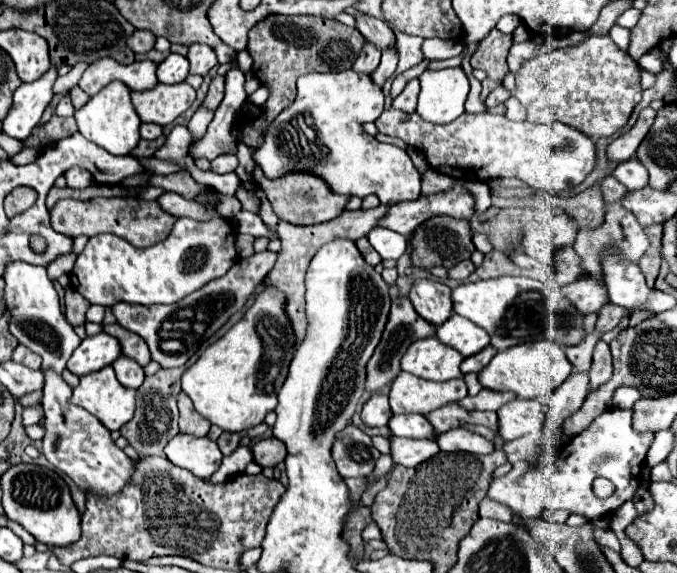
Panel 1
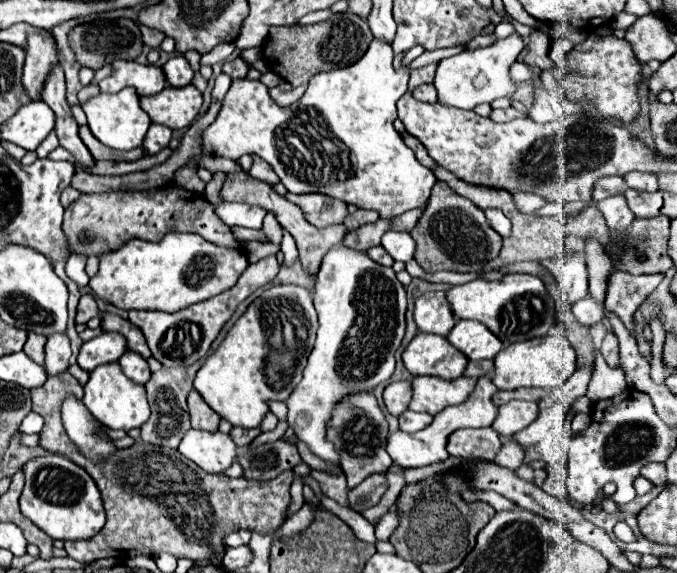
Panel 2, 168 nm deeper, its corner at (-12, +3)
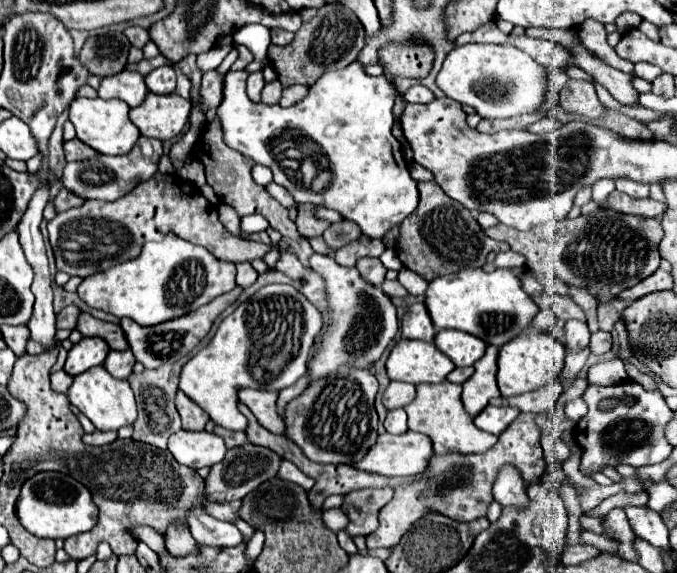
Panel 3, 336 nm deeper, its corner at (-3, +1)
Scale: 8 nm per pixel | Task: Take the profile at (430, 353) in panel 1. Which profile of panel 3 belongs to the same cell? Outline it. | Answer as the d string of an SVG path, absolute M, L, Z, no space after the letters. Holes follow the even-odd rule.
M401 338L387 358L389 378L409 384L443 382L453 368L455 364L451 358L447 358L447 354L443 354L433 342L425 340Z

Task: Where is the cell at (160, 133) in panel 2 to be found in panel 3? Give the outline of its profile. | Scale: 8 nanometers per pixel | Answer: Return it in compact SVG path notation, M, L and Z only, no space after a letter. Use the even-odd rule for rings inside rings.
M141 136L137 140L137 144L133 146L133 150L125 156L97 156L93 160L85 160L85 162L69 162L63 170L61 182L67 190L75 192L77 196L89 200L89 198L97 198L97 200L117 200L123 194L127 194L129 190L133 190L139 182L149 180L155 172L157 172L157 162L159 156L163 154L161 142L155 138L147 138Z

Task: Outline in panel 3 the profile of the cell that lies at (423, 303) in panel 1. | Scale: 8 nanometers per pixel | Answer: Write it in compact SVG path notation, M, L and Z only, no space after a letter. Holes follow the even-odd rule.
M417 302L407 310L401 322L401 332L403 332L403 338L415 338L415 340L427 340L427 342L435 338L437 330L423 302Z

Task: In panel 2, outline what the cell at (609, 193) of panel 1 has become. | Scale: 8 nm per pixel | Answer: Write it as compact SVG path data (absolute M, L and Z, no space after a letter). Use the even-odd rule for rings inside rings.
M620 176L600 178L600 180L596 180L596 184L594 184L592 200L598 202L598 200L604 200L606 196L612 196L612 194L616 194L616 192L622 192L622 186L624 186L624 180L622 180Z

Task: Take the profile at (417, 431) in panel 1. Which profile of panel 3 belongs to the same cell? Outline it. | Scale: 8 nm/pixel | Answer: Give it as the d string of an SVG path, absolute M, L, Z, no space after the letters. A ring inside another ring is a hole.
M391 410L387 412L387 418L385 418L385 430L391 432L391 434L403 434L407 432L407 414L405 410Z

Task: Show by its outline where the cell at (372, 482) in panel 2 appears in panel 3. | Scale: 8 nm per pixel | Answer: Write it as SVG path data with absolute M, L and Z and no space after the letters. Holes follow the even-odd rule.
M339 506L339 508L329 508L323 512L323 518L327 522L327 526L333 530L333 532L339 532L341 528L345 528L349 524L349 518L347 518L347 512Z

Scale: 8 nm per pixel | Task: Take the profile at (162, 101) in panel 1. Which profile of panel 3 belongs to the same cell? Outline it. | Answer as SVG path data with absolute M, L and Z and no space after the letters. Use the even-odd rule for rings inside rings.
M147 94L141 106L131 108L129 118L147 138L171 140L177 136L191 112L191 102L177 94Z

